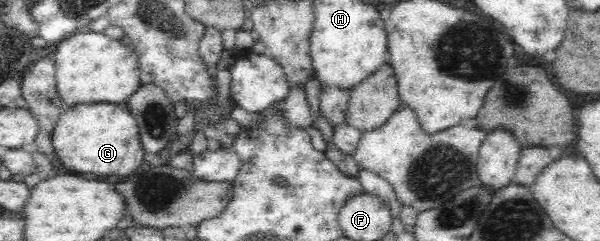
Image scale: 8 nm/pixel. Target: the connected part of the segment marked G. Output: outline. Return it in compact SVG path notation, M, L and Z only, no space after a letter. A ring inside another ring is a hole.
M119 104L64 108L51 139L54 154L66 169L75 171L77 175L91 175L97 181L103 177L129 179L145 167L137 122L129 115L128 108L119 107Z

